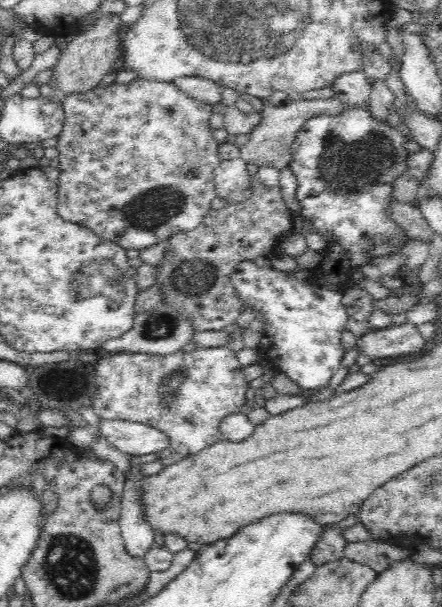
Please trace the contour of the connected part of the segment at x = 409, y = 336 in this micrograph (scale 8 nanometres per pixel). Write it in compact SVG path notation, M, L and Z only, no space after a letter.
M406 321L384 329L371 330L359 337L356 344L359 354L376 358L397 358L415 356L425 350L426 339L421 332Z

